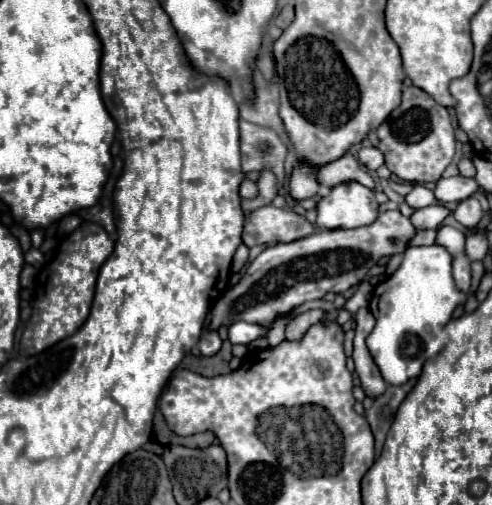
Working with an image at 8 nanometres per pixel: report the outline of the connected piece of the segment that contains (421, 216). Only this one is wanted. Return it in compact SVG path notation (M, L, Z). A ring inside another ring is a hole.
M429 205L429 207L423 207L423 209L417 209L409 221L413 223L413 227L417 229L437 229L443 219L449 215L449 211L441 205Z

